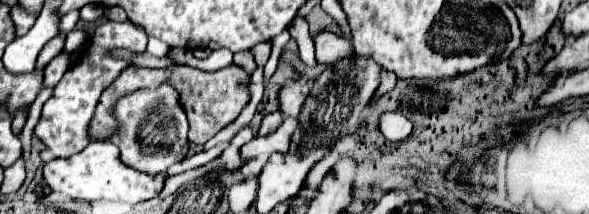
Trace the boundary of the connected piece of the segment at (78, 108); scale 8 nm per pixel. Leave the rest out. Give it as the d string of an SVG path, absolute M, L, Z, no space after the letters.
M108 20L102 26L98 26L94 34L90 36L86 48L78 54L78 58L66 70L62 80L56 84L52 98L44 102L40 120L34 126L34 136L40 138L42 144L46 146L42 154L44 162L78 154L82 152L82 148L86 148L86 144L94 142L94 138L90 138L88 134L88 126L94 116L100 94L120 76L124 68L132 66L130 60L112 56L112 52L120 48L130 50L132 54L142 54L146 50L146 34L134 28L132 22L110 22Z

